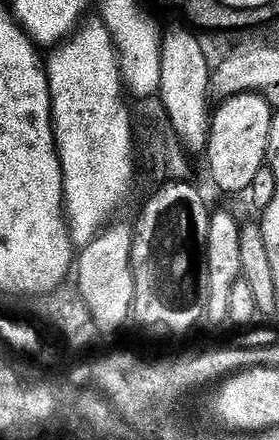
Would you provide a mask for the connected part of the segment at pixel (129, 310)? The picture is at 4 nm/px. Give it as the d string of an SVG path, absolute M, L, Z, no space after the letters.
M108 223L87 244L82 245L77 256L79 285L77 291L89 306L94 327L119 328L133 316L135 306L135 275L131 269L131 251L135 233L132 225Z

